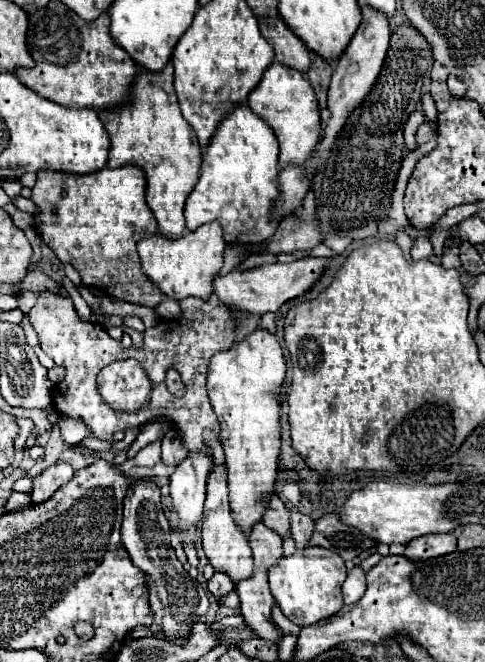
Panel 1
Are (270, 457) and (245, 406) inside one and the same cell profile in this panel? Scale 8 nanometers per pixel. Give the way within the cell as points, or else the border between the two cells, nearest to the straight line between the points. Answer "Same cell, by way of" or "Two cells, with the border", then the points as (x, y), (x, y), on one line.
Same cell, by way of (262, 458)

